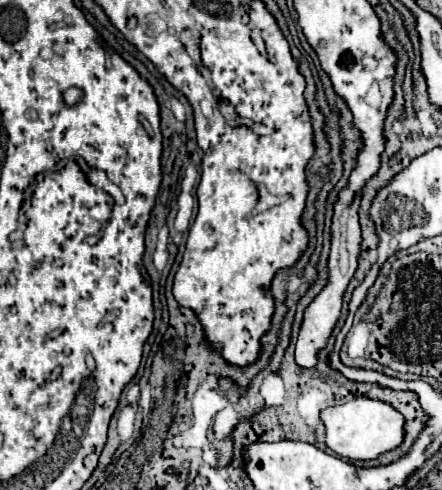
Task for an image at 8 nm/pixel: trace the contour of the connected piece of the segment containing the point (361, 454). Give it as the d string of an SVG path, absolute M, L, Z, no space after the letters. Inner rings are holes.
M354 398L342 406L330 408L330 412L324 410L322 420L326 424L328 448L332 448L336 454L350 458L350 460L374 460L378 458L378 454L384 454L386 450L400 446L402 436L404 436L402 414L382 400Z

